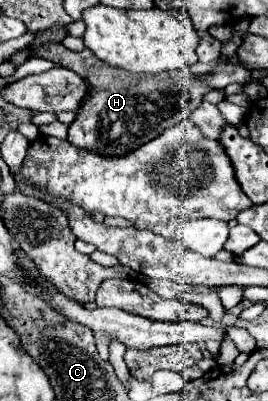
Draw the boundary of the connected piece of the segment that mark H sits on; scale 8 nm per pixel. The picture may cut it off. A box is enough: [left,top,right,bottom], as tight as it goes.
[26,43,212,155]

